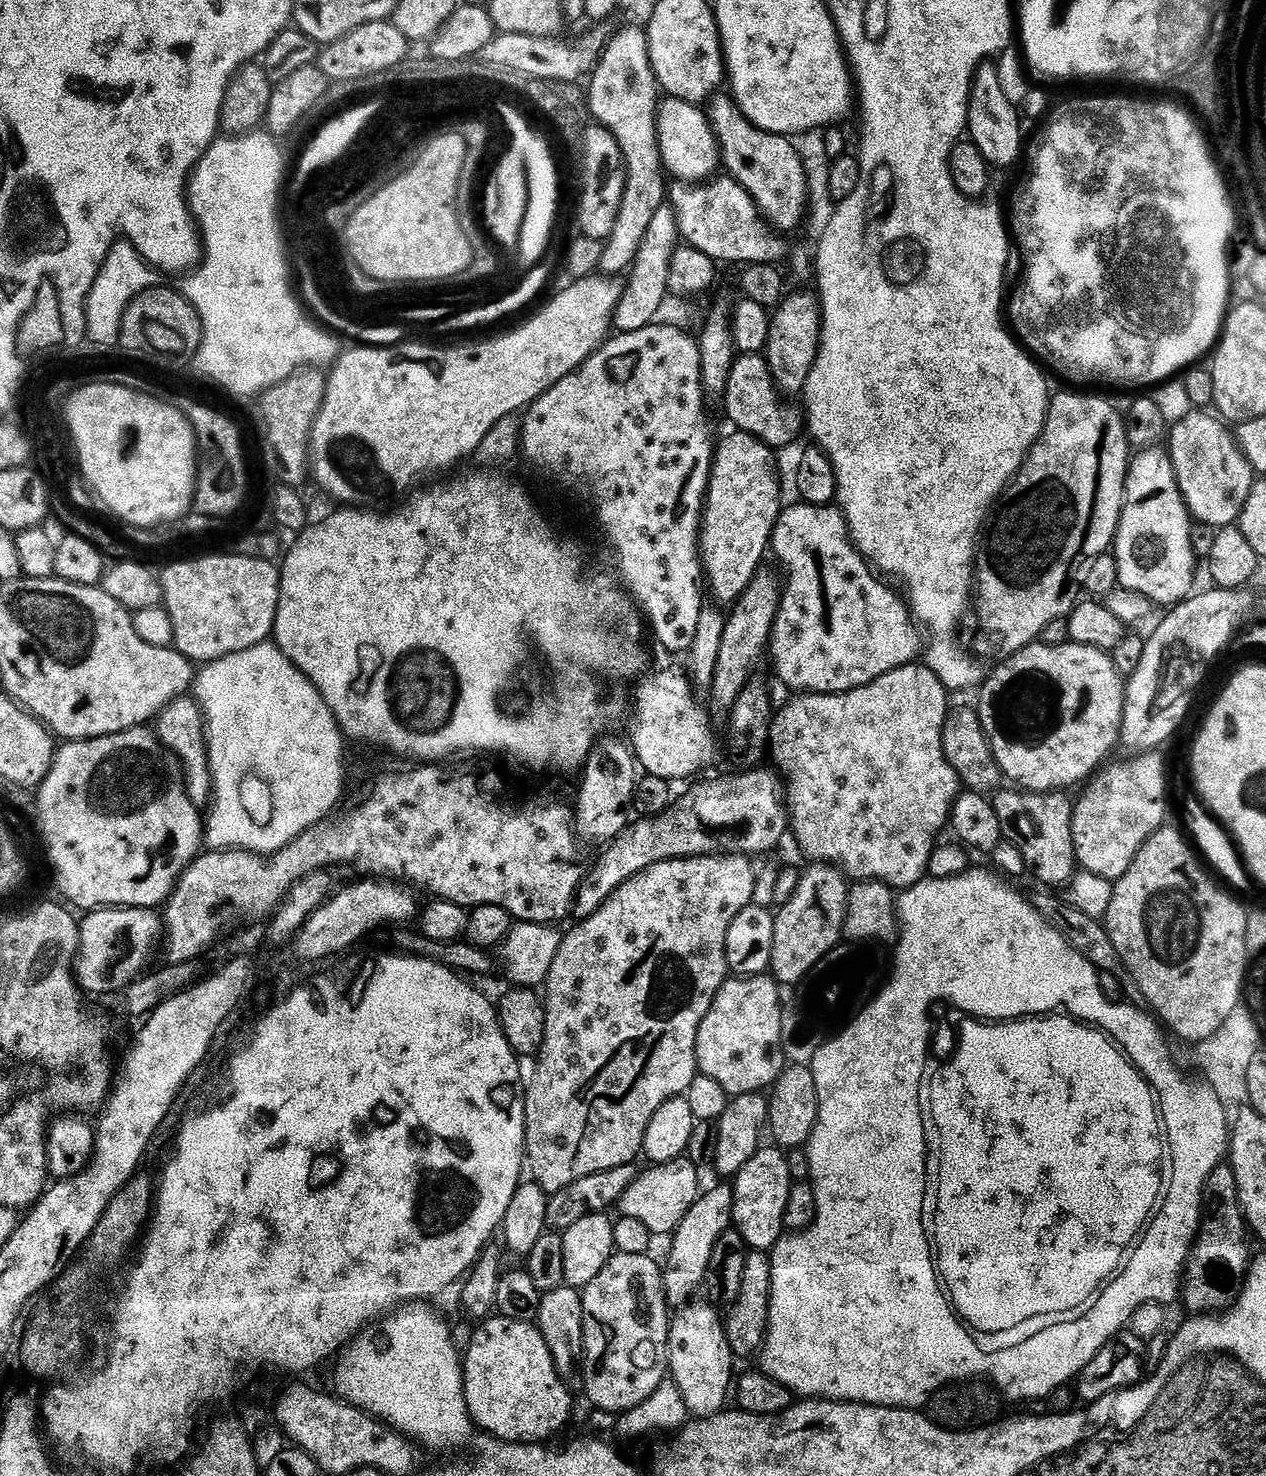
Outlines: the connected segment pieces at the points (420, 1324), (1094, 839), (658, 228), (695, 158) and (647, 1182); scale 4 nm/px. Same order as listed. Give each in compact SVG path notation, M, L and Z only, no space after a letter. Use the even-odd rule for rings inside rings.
M409 1302L387 1313L379 1322L369 1324L351 1344L347 1345L345 1352L348 1353L337 1362L336 1369L332 1372L332 1380L336 1383L334 1392L341 1400L347 1401L354 1407L368 1413L368 1415L375 1416L376 1419L384 1421L388 1427L401 1432L403 1436L407 1436L409 1440L417 1445L429 1444L430 1447L436 1448L439 1444L453 1444L456 1448L468 1448L475 1442L478 1429L472 1415L468 1412L468 1403L464 1393L464 1365L462 1363L462 1356L459 1351L456 1353L456 1344L452 1341L452 1332L448 1329L447 1322L431 1308L432 1306L428 1302Z
M1159 751L1142 752L1129 755L1129 760L1116 760L1105 763L1083 785L1084 793L1080 801L1075 801L1072 809L1072 833L1076 847L1076 862L1083 871L1100 875L1102 878L1115 882L1130 870L1130 862L1138 854L1138 850L1160 828L1165 827L1164 816L1169 815L1168 772L1164 769L1164 760Z
M663 204L656 210L648 230L644 234L629 273L629 280L623 287L621 299L613 315L613 325L620 332L633 332L645 328L655 321L655 316L668 294L669 264L678 246L680 235L676 211L670 204Z
M677 96L661 99L656 114L656 137L660 143L662 168L671 179L673 176L676 182L704 182L717 175L722 164L720 143L716 141L716 135L712 132L712 124L709 123L703 107L691 104L689 100L680 100Z
M688 1158L671 1160L665 1164L652 1164L648 1169L644 1168L622 1194L618 1212L620 1216L638 1218L638 1222L642 1222L642 1226L646 1226L657 1237L667 1237L674 1233L701 1192L700 1176Z

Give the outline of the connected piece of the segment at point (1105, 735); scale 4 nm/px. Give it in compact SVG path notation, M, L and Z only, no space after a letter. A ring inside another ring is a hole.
M1039 642L1031 644L1029 648L1023 648L1018 654L1001 659L996 669L991 669L990 675L983 681L980 692L980 704L978 711L980 721L984 727L984 733L992 744L992 753L998 762L1001 773L1008 776L1013 785L1032 792L1055 792L1057 790L1069 790L1076 783L1087 781L1109 759L1108 751L1112 747L1116 748L1120 738L1120 726L1123 718L1123 702L1125 692L1125 677L1120 674L1115 666L1113 657L1109 653L1103 652L1094 646L1082 646L1065 642L1062 644L1041 644Z

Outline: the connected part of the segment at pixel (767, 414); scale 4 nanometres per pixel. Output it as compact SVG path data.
M741 353L734 361L729 381L722 400L732 426L741 432L758 437L768 447L777 450L795 441L803 431L804 418L797 404L786 404L778 400L776 387L767 359L757 353Z

